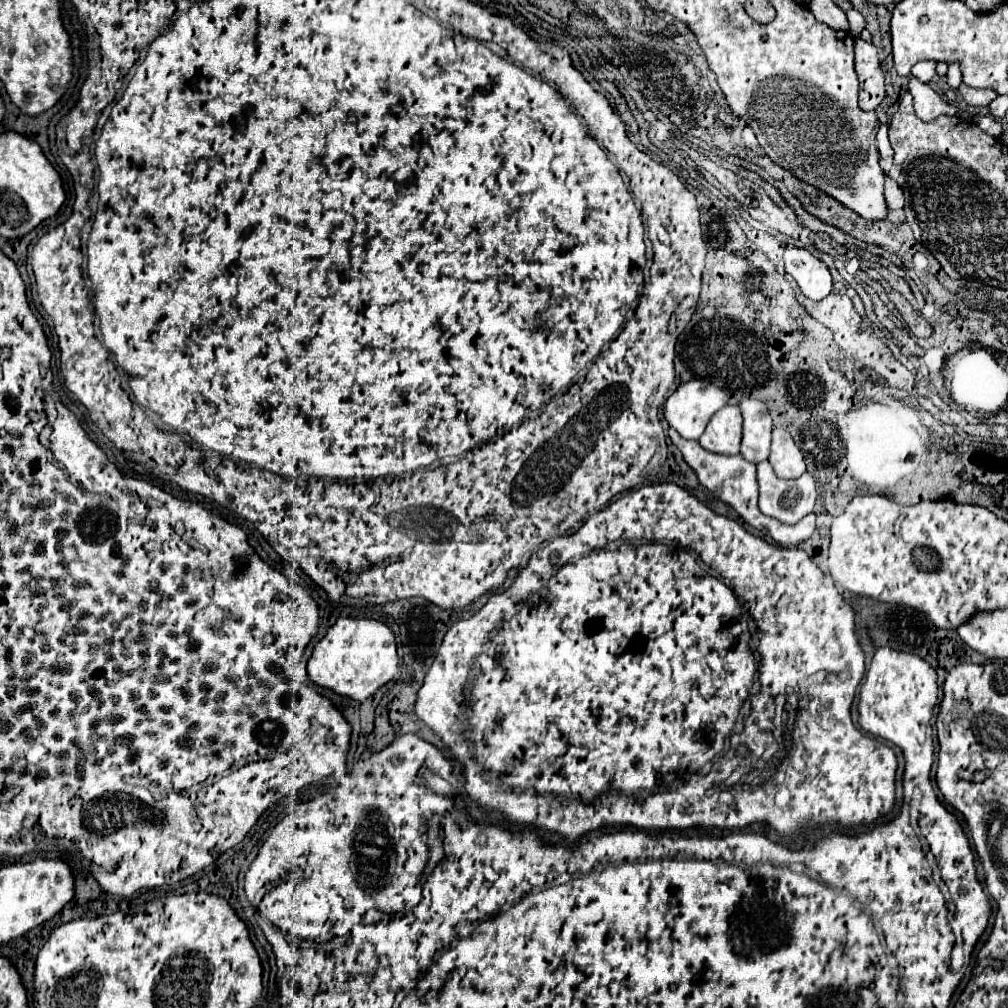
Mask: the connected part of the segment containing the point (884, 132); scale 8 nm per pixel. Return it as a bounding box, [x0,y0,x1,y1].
[877,124,894,160]

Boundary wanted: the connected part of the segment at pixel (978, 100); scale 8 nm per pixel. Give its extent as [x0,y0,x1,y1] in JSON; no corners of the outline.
[957,84,997,106]

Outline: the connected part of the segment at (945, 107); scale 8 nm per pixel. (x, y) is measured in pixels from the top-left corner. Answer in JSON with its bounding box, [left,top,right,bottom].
[909,76,972,121]

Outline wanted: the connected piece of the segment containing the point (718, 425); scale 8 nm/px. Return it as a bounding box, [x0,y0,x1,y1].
[699,404,743,454]

